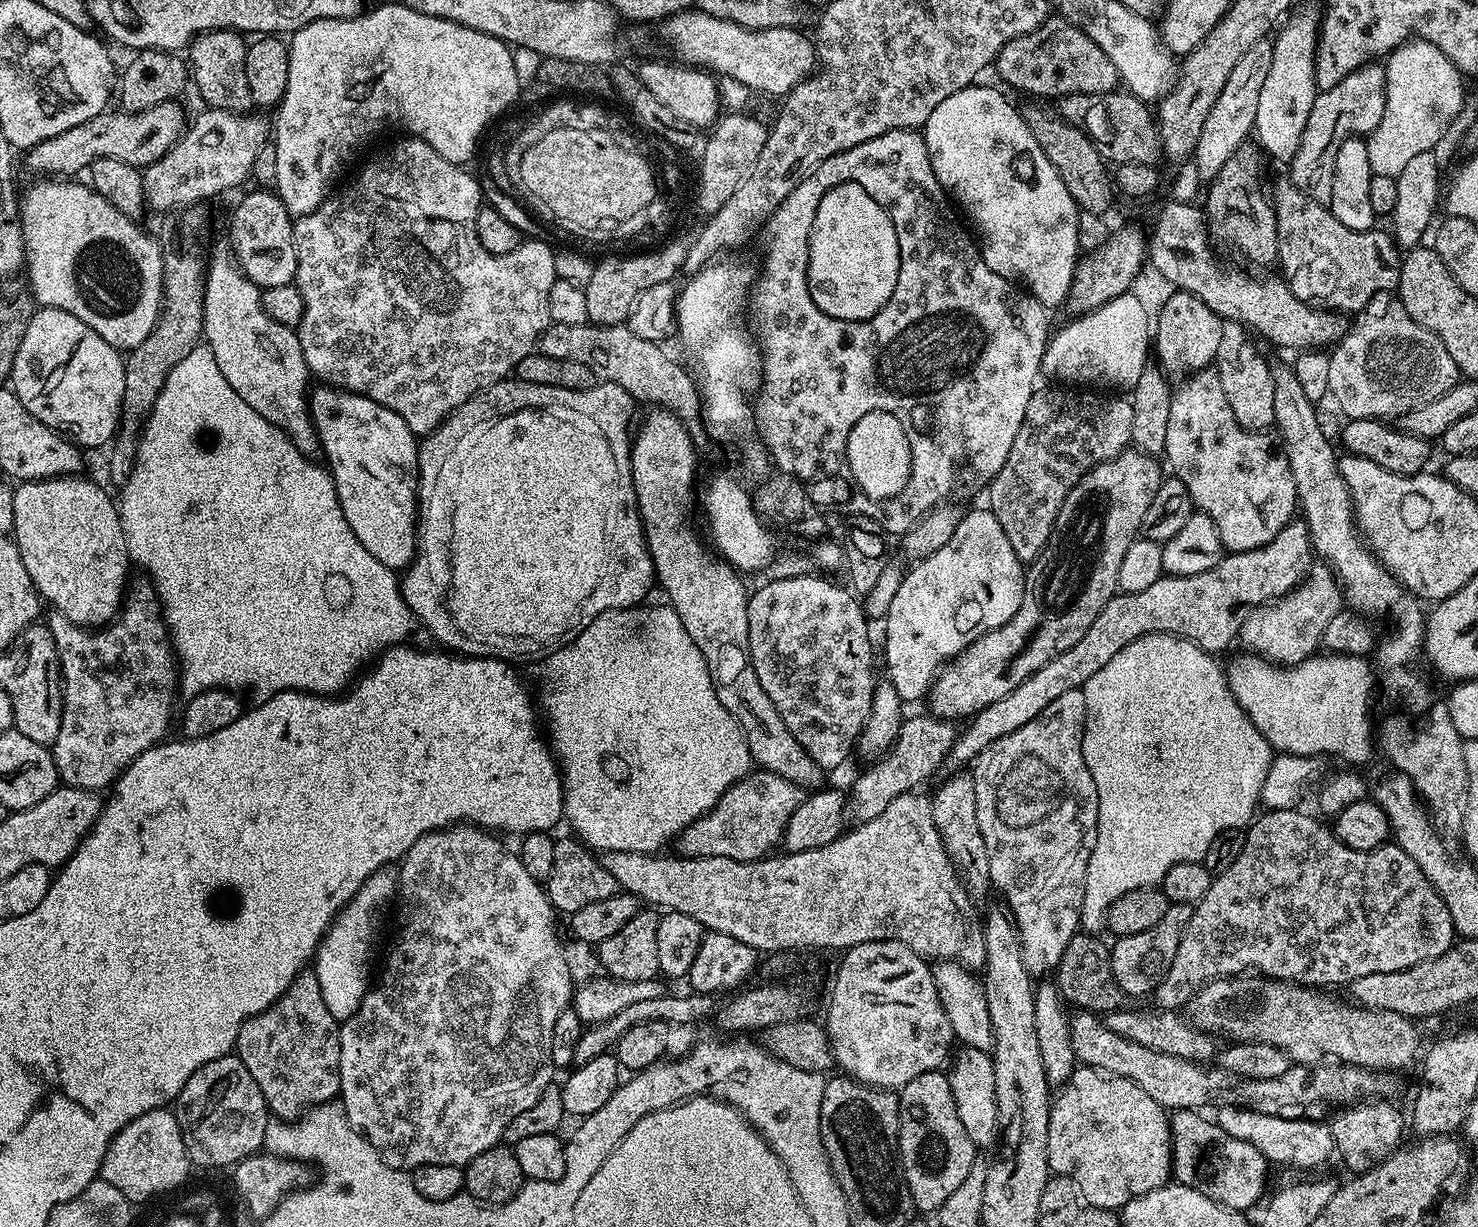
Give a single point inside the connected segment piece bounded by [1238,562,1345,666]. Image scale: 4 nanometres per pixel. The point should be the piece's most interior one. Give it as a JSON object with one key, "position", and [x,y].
{"position":[1288,629]}

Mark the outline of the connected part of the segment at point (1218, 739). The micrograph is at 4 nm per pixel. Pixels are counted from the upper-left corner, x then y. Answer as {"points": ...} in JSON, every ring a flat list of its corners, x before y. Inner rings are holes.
{"points":[[1151,632,1118,650,1094,678,1090,678,1083,686,1086,698,1086,718,1084,719,1084,737,1082,738,1082,758,1086,758,1086,766,1094,778,1094,786,1098,790,1098,838,1094,842,1094,850,1090,854,1090,862,1086,866,1086,886,1084,897,1080,903,1080,923,1089,933,1096,934,1106,924,1108,908,1122,894,1139,888,1151,888,1159,885,1170,866,1178,866,1178,862,1201,863,1210,850,1210,842,1231,828,1243,829,1257,815,1256,806,1261,803,1260,791,1266,780,1267,770,1272,764,1274,750,1262,738,1260,731,1250,722,1248,715,1238,706,1234,694,1228,685,1228,678,1222,664,1211,652,1202,650,1193,640,1184,636,1171,636,1169,632]]}

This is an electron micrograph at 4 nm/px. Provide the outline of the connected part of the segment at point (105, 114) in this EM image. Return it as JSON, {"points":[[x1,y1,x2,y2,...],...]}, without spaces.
{"points":[[167,100,141,112,112,111,105,110,90,118,90,122,82,122,82,126,74,126,74,130,46,138,46,142,27,149,23,167,25,164,40,178,76,178,98,158,118,158,118,162,143,170,158,162,184,135,184,108,176,100]]}

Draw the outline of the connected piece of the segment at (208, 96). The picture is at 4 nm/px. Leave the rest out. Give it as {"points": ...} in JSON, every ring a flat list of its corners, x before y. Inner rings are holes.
{"points":[[220,28,216,32,203,32,186,49,190,65,190,80,208,108,221,108,227,112,248,114,253,111,250,85,246,82,246,54,248,44,241,33]]}

